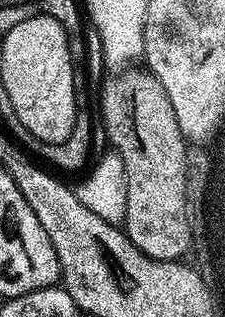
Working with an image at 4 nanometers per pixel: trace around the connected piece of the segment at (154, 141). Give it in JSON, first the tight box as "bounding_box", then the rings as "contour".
{"bounding_box":[100,66,192,261],"contour":[[[138,66],[111,75],[114,77],[107,84],[105,81],[100,92],[100,115],[106,127],[106,139],[124,162],[124,231],[152,259],[181,261],[185,257],[182,255],[192,248],[192,220],[189,215],[186,217],[188,141],[176,122],[176,114],[172,114],[172,102],[168,102],[164,86],[160,86],[150,71],[134,67]]]}

